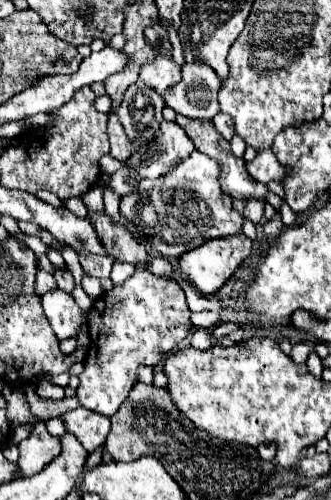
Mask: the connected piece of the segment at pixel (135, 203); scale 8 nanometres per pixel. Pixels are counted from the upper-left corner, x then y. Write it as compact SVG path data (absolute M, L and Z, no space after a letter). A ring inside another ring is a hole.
M194 150L182 162L178 162L166 176L160 176L154 180L142 178L138 182L138 186L132 188L130 194L122 196L120 214L126 222L134 222L134 226L138 226L138 232L144 238L150 238L150 244L154 244L154 250L164 258L178 258L184 252L202 246L202 242L206 242L206 240L238 234L238 232L242 232L242 222L244 222L242 214L238 214L232 208L232 198L228 194L224 194L218 186L218 164L212 158L206 158L198 150ZM140 208L150 208L150 220L140 218Z

